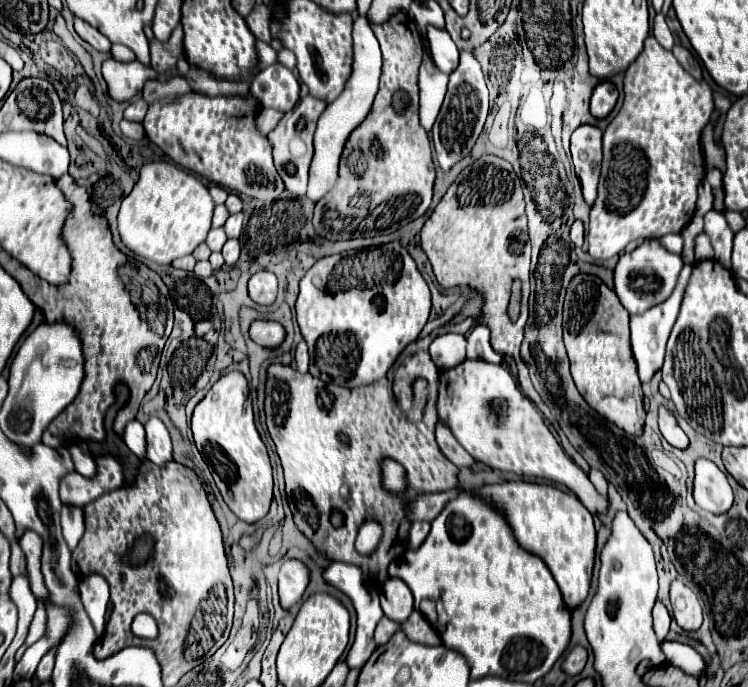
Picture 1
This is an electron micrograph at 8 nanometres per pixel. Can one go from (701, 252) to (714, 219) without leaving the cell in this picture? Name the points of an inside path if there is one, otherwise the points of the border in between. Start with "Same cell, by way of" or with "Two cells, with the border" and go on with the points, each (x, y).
Two cells, with the border (704, 232), (707, 234), (707, 237), (709, 237), (709, 239), (711, 240), (711, 245), (715, 250), (715, 258)

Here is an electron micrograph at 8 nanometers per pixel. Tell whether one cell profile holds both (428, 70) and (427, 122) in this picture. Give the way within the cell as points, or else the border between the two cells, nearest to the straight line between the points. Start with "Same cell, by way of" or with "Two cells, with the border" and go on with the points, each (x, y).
Same cell, by way of (430, 96)

